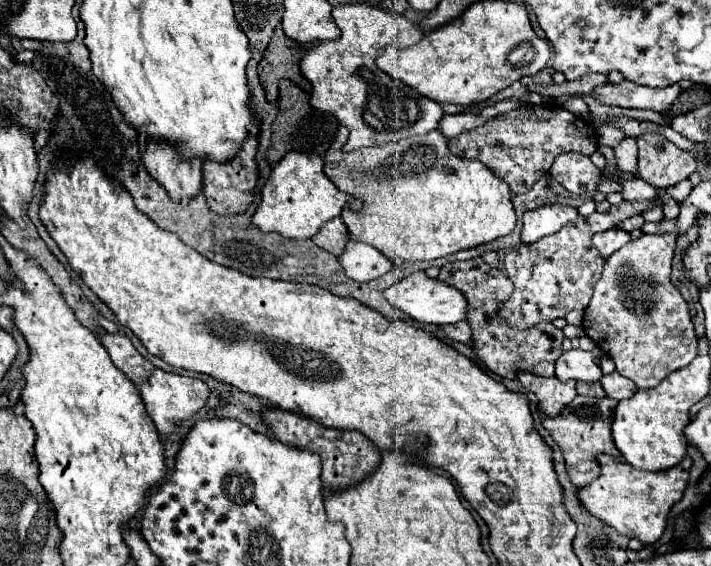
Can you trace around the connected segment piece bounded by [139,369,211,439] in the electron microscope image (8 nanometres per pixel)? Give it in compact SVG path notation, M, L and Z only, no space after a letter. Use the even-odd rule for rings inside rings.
M155 369L155 373L149 377L149 381L145 381L141 385L139 391L141 391L141 397L143 397L143 403L147 407L149 417L153 419L157 431L165 439L169 439L181 423L189 421L197 411L201 411L207 405L207 399L209 399L209 393L211 393L209 387L201 379L175 375L175 373L167 373L167 371L161 371L161 369Z

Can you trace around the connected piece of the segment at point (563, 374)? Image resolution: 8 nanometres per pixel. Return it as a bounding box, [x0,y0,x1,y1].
[555,349,601,381]

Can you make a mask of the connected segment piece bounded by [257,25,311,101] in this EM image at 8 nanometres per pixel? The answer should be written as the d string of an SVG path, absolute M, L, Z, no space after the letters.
M281 25L275 29L273 39L259 63L259 77L261 83L267 89L267 99L277 99L277 87L281 79L289 79L297 85L301 85L307 93L311 93L311 83L301 75L299 61L305 53L305 47L293 39L289 39Z

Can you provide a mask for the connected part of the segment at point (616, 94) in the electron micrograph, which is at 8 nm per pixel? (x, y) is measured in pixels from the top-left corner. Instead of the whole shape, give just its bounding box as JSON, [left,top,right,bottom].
[591,81,681,111]

